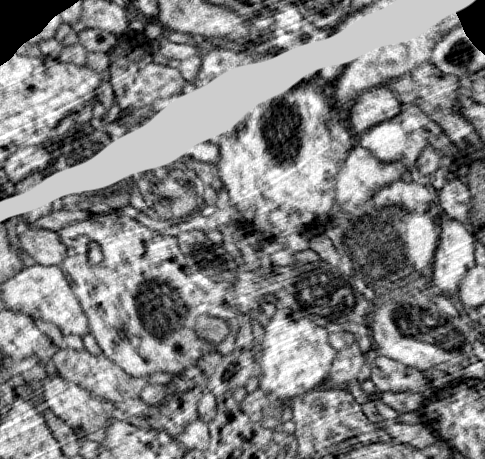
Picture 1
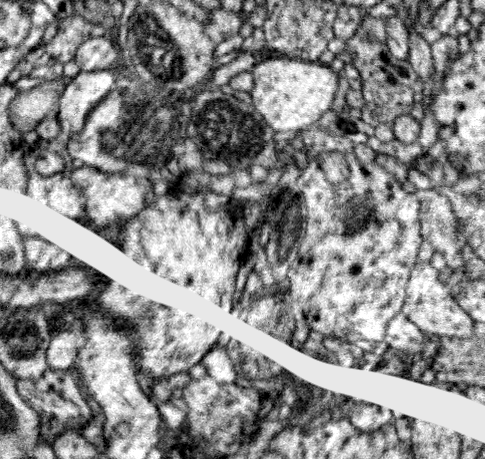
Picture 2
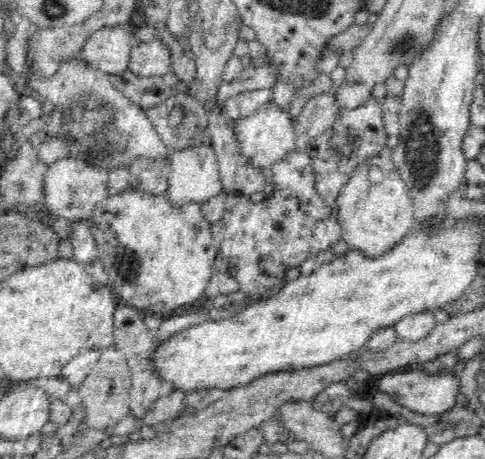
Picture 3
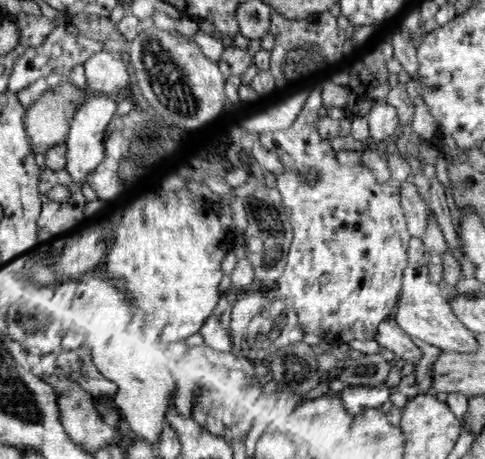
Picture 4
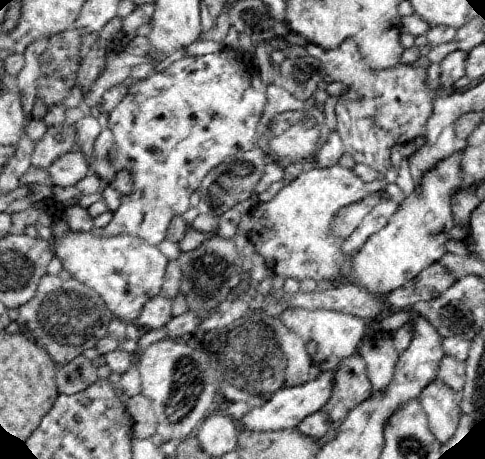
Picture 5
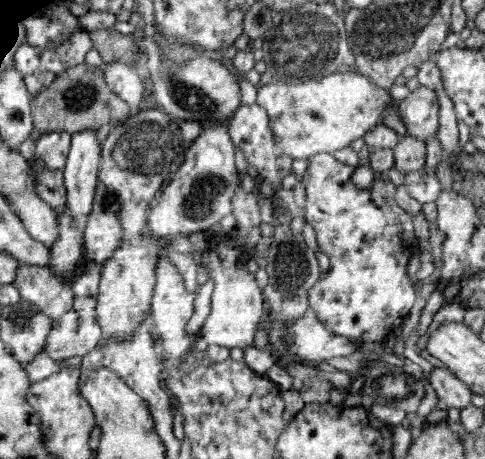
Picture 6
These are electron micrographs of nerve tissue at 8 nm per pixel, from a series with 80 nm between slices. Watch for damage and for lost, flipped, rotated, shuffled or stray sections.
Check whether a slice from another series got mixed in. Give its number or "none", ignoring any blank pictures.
3

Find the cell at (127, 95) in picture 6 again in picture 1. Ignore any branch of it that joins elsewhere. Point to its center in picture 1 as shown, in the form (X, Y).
(477, 286)

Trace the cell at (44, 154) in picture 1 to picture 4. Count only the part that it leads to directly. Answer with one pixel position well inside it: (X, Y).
(358, 399)

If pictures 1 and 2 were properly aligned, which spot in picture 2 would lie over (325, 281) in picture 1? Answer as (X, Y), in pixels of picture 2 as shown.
(214, 132)

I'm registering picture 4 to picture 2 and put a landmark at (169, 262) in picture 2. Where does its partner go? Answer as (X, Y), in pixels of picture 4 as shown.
(138, 256)

